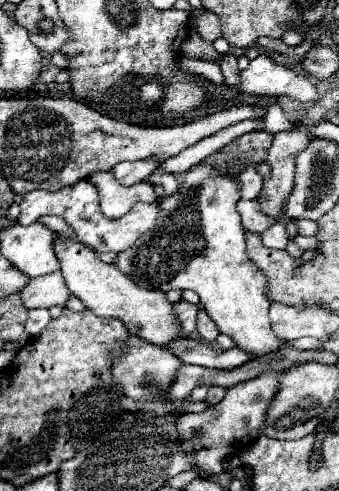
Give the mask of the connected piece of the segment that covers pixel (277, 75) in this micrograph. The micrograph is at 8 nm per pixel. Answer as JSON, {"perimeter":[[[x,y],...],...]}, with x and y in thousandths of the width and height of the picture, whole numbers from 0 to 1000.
{"perimeter":[[[761,112],[708,149],[708,181],[732,193],[826,198],[850,193],[885,210],[914,210],[938,198],[926,169],[891,141],[855,141],[808,128],[791,112]]]}

